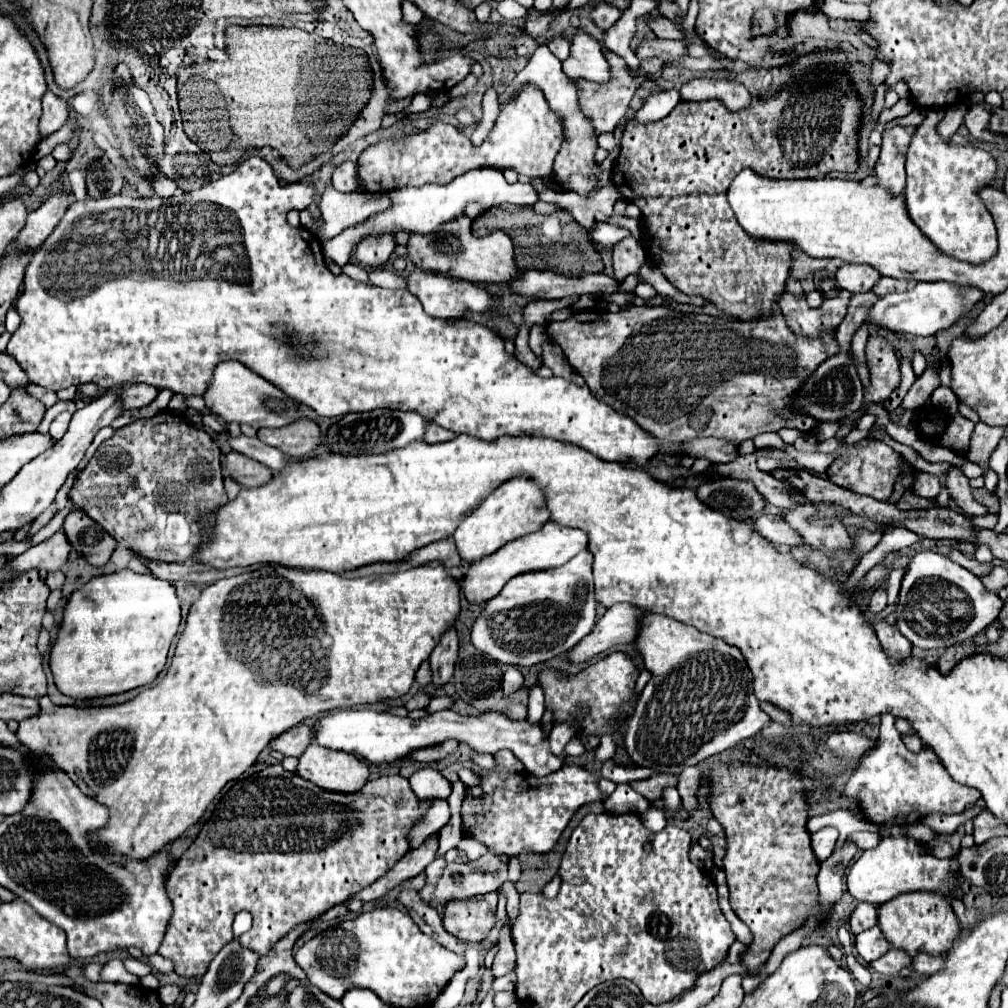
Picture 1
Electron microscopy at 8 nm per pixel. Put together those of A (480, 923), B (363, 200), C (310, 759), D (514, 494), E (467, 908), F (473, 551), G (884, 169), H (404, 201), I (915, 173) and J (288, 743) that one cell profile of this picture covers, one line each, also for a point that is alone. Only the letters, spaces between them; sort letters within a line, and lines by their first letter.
A E
B
C
D F
G
H
I
J

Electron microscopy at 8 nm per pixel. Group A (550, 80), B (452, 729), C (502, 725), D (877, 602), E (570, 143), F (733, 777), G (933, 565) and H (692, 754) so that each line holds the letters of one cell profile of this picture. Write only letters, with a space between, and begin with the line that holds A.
A E
B C
D
F
G
H

